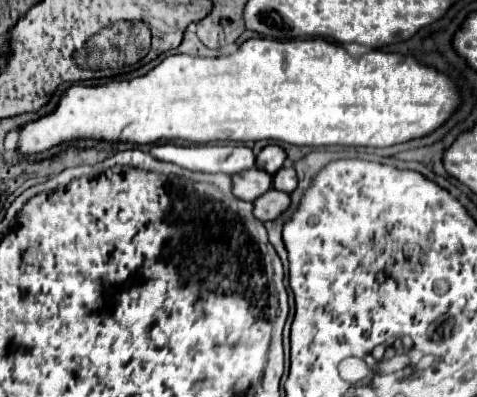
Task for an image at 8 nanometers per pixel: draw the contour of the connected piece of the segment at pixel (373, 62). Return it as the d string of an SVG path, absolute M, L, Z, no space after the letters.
M255 37L227 57L171 55L147 75L131 81L109 81L97 87L73 85L65 91L59 107L51 115L19 129L19 153L35 155L79 137L131 141L139 145L159 139L185 139L191 143L273 139L313 147L391 147L433 133L459 105L461 93L457 85L445 73L419 63L411 55L369 51L361 57L353 57L345 47L325 39L271 41Z

